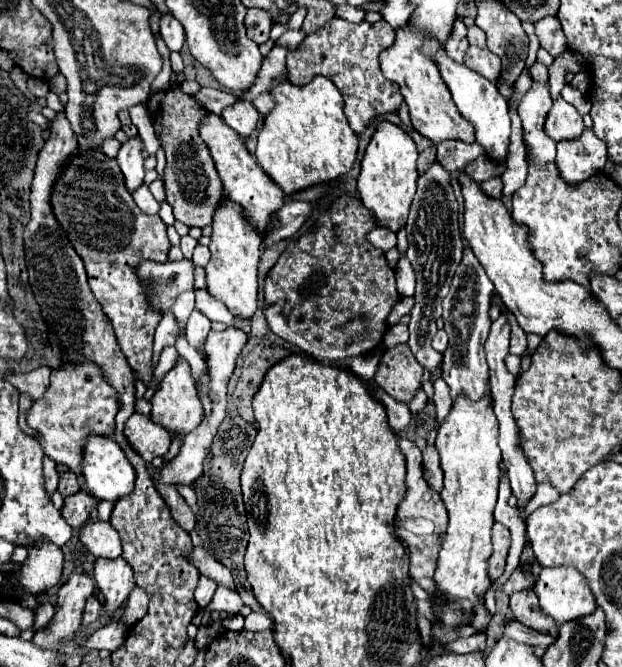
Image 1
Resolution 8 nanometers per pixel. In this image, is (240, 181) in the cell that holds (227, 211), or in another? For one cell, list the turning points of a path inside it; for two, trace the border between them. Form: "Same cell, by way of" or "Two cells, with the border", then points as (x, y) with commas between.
Two cells, with the border (225, 197), (228, 197), (228, 200), (232, 202), (236, 202), (236, 204), (240, 204), (244, 208), (246, 216), (249, 216), (249, 221), (263, 233)

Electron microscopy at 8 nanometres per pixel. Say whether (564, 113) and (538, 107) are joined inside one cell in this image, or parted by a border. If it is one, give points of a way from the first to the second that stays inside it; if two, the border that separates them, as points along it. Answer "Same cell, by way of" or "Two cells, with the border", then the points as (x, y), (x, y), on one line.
Two cells, with the border (553, 101), (553, 106), (550, 108), (546, 123), (544, 124), (544, 130), (557, 143)

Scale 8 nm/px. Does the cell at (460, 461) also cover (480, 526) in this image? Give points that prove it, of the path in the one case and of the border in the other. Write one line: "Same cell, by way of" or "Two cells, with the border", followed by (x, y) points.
Same cell, by way of (472, 491)

